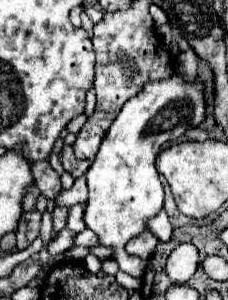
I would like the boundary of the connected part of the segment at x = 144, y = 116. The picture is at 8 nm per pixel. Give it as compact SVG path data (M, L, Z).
M173 74L167 80L151 82L135 98L125 102L119 116L111 124L105 140L101 142L101 148L99 148L95 160L91 162L91 166L87 170L89 198L87 198L83 220L85 220L87 228L91 228L97 234L99 244L113 250L111 258L119 264L119 270L123 270L135 278L139 274L143 274L145 266L141 262L141 258L125 252L125 244L129 240L141 236L147 230L147 220L151 216L157 216L163 208L163 184L155 170L155 158L167 140L183 136L189 128L199 126L203 122L203 118L205 118L205 104L203 104L203 86L199 82L187 84L179 74Z

